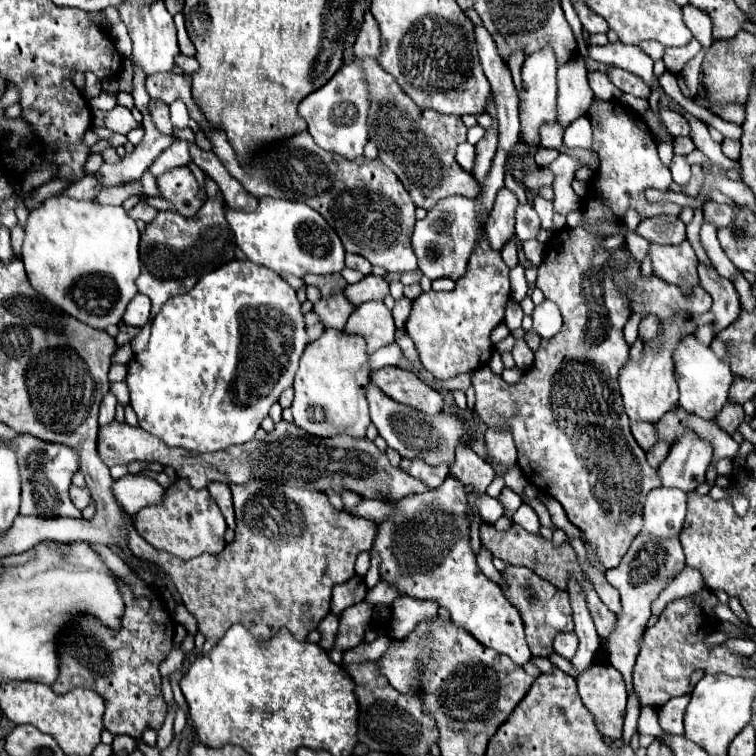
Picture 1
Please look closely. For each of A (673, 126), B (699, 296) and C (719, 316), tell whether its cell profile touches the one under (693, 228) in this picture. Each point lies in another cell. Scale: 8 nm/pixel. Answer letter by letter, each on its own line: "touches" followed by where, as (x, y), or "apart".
A: apart
B: apart
C: touches (704, 264)

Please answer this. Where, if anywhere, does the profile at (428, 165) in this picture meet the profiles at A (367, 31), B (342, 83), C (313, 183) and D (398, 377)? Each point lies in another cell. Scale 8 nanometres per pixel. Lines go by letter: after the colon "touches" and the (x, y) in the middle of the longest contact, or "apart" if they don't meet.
A: touches (367, 56)
B: touches (369, 95)
C: touches (399, 180)
D: apart

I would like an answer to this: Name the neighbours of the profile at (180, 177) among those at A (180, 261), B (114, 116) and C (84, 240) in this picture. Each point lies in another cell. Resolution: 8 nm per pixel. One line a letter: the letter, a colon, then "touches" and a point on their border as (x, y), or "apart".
A: touches (195, 214)
B: apart
C: apart

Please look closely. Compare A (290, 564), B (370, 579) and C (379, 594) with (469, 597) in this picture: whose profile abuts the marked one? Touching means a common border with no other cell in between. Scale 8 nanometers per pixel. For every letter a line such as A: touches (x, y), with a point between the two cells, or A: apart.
A: touches (375, 536)
B: touches (379, 561)
C: touches (391, 585)

